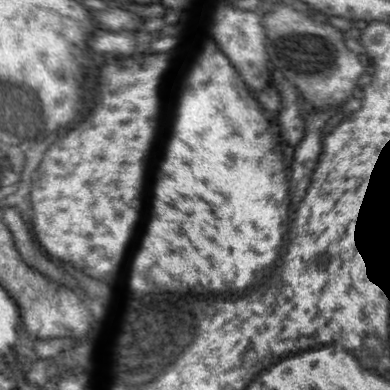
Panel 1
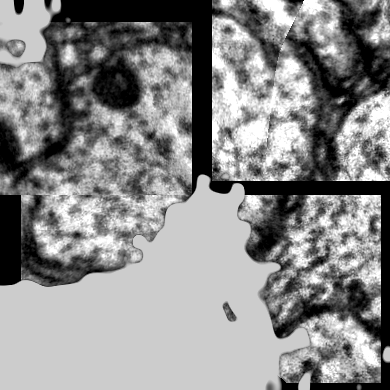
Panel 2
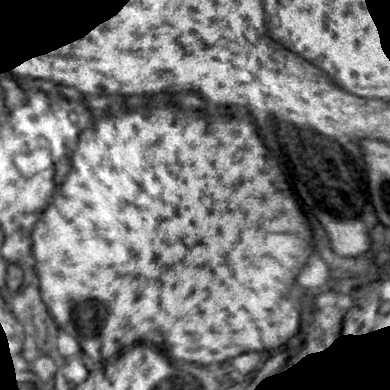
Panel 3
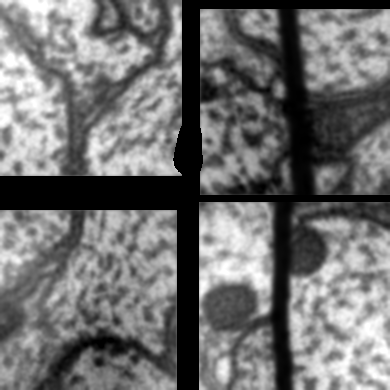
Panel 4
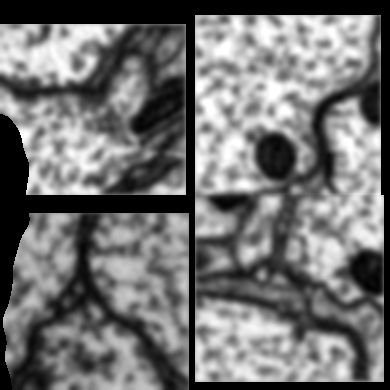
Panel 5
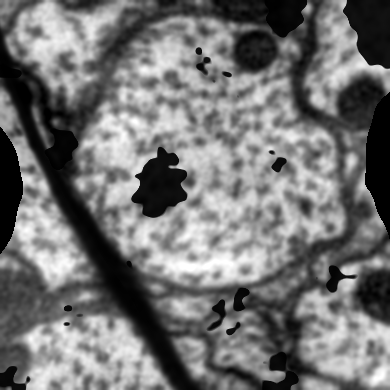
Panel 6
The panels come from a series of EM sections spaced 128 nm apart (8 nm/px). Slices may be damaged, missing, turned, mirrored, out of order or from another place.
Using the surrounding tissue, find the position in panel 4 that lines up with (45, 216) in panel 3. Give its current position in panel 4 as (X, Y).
(6, 24)

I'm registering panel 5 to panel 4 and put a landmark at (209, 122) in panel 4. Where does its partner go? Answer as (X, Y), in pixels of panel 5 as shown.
(365, 241)

